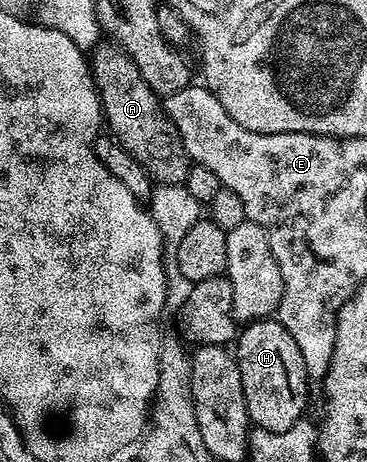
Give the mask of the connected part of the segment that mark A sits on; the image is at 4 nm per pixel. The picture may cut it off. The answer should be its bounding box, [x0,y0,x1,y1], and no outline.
[90,43,192,185]

